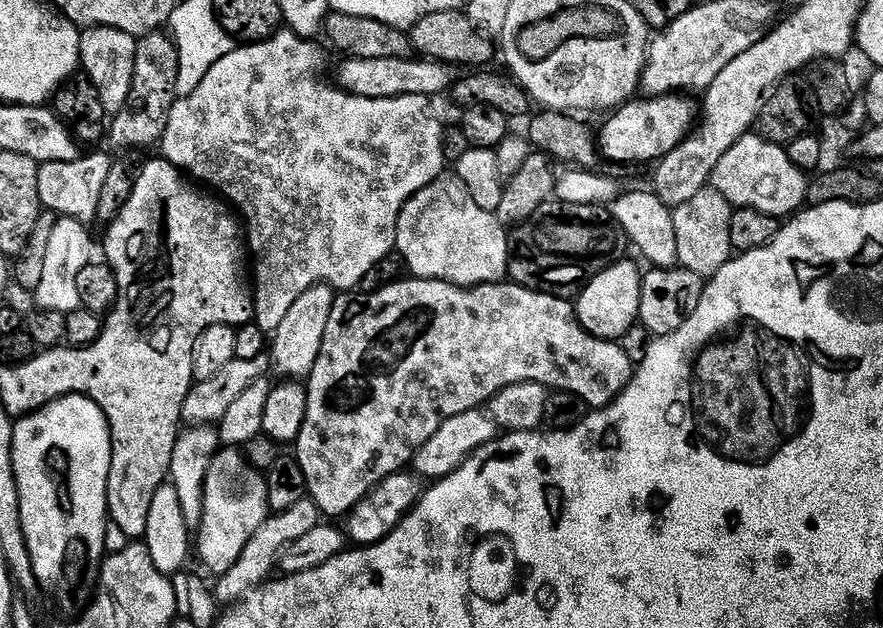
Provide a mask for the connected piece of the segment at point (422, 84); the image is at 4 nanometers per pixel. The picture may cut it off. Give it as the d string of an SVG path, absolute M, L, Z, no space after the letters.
M411 55L402 58L358 58L350 56L341 59L339 87L346 92L353 92L366 98L390 98L402 94L418 94L436 98L439 92L447 93L458 72L453 65L443 60L415 58Z

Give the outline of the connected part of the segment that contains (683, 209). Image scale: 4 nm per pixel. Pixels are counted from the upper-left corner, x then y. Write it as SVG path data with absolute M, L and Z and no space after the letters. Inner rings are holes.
M705 186L686 202L671 209L675 241L677 243L677 258L681 268L694 270L705 278L717 272L733 255L734 249L730 246L730 214L733 205L728 203L718 190Z

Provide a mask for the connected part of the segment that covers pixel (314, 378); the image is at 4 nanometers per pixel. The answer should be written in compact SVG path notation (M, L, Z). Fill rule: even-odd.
M409 275L407 278L393 280L391 284L384 284L373 292L341 291L333 295L330 318L326 318L326 330L322 330L322 346L318 346L318 358L314 358L314 366L306 377L306 418L302 418L302 430L298 430L294 441L294 455L302 470L307 499L315 502L325 517L343 518L371 488L382 482L382 478L411 465L412 455L416 453L418 446L422 446L422 442L426 442L426 438L430 438L430 434L434 434L434 430L438 430L438 426L442 426L442 422L446 422L450 414L462 414L462 410L487 405L495 392L514 382L538 382L549 390L574 394L589 409L601 408L623 390L626 382L630 382L633 367L633 360L626 358L620 343L616 340L603 340L580 325L571 299L530 290L521 284L497 282L463 288L450 282Z

